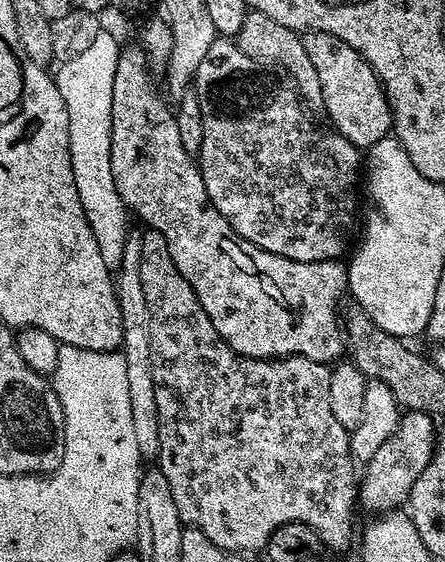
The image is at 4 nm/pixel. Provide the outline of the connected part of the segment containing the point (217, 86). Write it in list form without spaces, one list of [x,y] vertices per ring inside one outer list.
[[[217,39],[211,43],[202,63],[198,67],[195,78],[195,92],[199,99],[201,118],[203,119],[203,143],[199,154],[199,166],[206,184],[207,195],[211,203],[230,221],[231,227],[243,237],[263,251],[275,255],[286,256],[287,259],[299,261],[335,261],[345,256],[345,248],[349,245],[349,236],[353,233],[353,220],[358,220],[357,193],[359,197],[359,150],[357,146],[342,137],[336,131],[325,134],[311,118],[306,106],[299,100],[298,94],[280,76],[261,77],[267,72],[262,62],[251,59],[251,55],[243,55],[239,47],[229,39]]]

